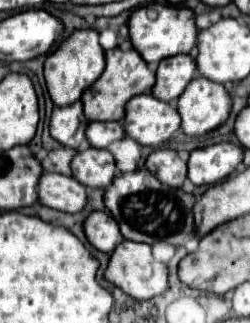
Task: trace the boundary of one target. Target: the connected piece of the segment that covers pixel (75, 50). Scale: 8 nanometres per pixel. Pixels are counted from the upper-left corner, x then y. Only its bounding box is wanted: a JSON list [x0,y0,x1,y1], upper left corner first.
[44,30,104,106]

